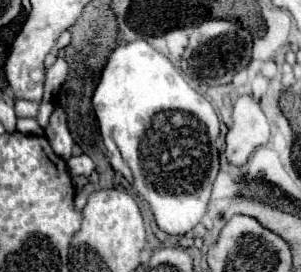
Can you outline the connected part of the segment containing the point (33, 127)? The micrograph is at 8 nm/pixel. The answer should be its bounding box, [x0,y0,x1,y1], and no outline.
[17,118,43,136]

